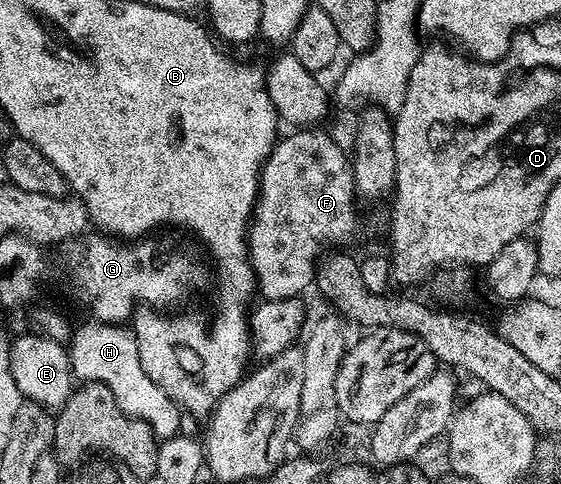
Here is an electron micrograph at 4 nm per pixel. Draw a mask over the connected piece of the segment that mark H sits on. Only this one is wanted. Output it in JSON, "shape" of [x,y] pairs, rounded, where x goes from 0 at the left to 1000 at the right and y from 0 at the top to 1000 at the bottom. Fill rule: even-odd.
{"shape":[[[157,663],[157,674],[139,676],[141,740],[137,731],[137,773],[148,789],[178,789],[201,810],[201,826],[209,826],[221,851],[234,864],[250,864],[262,872],[276,895],[278,907],[296,909],[314,903],[319,888],[321,841],[266,777],[258,777],[258,760],[251,760],[251,736],[244,736],[244,702],[239,680],[219,669]]]}

